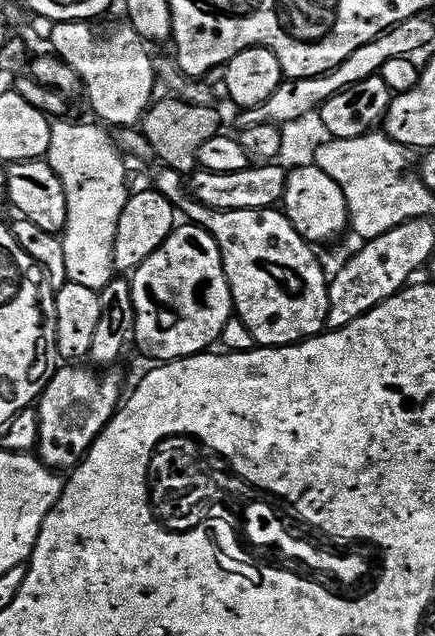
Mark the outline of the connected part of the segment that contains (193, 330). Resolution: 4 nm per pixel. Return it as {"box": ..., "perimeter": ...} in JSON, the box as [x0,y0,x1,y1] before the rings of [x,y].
{"box":[131,223,235,363],"perimeter":[[[192,223],[178,224],[169,238],[158,247],[155,252],[146,259],[141,266],[131,273],[131,284],[133,287],[133,307],[135,311],[135,325],[133,327],[133,341],[149,357],[154,357],[154,362],[164,363],[166,361],[178,361],[184,357],[194,357],[196,353],[212,350],[220,342],[223,327],[227,327],[229,320],[235,316],[233,312],[233,296],[231,287],[227,283],[227,275],[223,267],[223,259],[219,251],[219,243],[205,229]]]}

